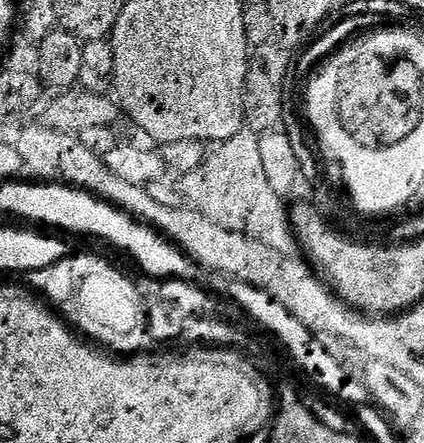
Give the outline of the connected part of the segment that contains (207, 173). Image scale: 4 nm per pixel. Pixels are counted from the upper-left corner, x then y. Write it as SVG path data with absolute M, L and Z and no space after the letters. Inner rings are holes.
M241 129L237 135L226 142L213 146L200 163L200 167L183 172L184 180L179 181L178 187L183 192L185 200L195 210L204 214L207 219L222 225L222 229L237 231L242 235L262 241L262 245L270 245L270 249L278 249L278 253L292 255L297 250L296 236L292 234L289 212L286 210L285 200L270 189L270 181L266 181L266 169L262 169L260 157L260 142L257 132Z

